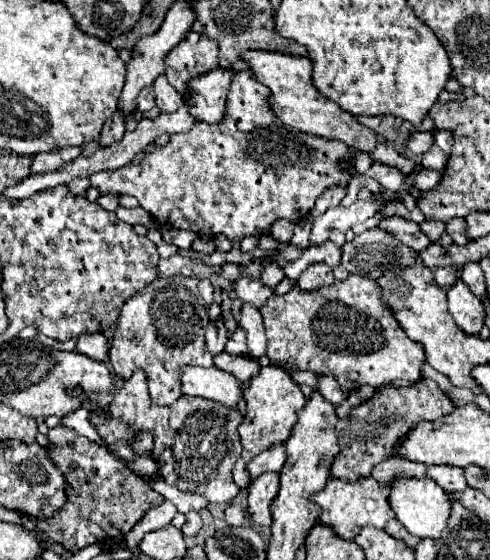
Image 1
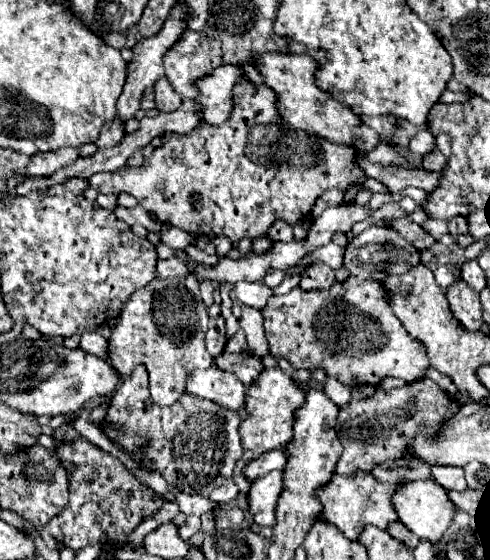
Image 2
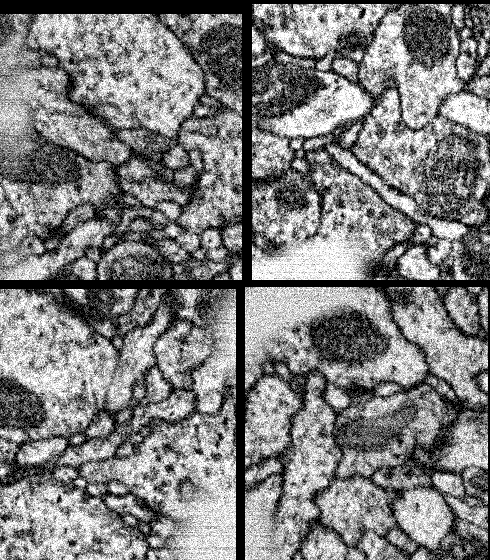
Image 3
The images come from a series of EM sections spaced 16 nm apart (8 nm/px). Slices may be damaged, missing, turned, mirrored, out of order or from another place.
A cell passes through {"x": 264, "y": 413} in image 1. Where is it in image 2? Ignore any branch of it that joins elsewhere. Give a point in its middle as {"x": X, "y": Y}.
{"x": 271, "y": 402}

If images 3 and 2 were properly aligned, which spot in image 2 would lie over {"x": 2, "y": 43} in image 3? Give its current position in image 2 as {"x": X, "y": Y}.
{"x": 250, "y": 29}

